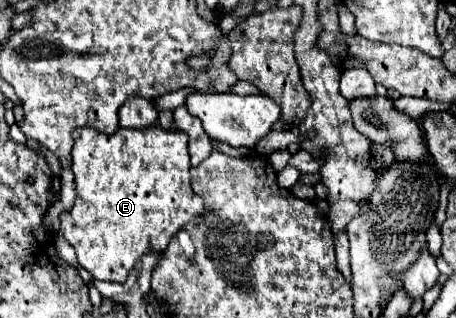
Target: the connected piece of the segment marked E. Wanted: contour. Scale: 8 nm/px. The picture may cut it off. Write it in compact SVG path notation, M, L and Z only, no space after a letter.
M152 126L152 128L144 128L144 130L126 130L126 128L120 128L116 134L112 136L106 136L106 134L100 134L96 130L76 130L74 132L74 148L72 148L72 172L76 176L76 202L74 202L74 208L70 212L64 212L60 214L60 234L72 244L72 248L76 250L76 258L78 258L78 264L88 270L96 280L108 280L108 282L124 282L132 270L132 266L138 262L140 256L156 250L158 254L162 254L166 248L168 248L168 242L172 240L172 236L176 236L190 220L194 220L196 216L202 216L204 214L204 204L202 204L202 198L196 196L190 188L190 154L188 154L188 136L178 132L178 130L170 130L170 132L164 132L162 128L158 126Z

